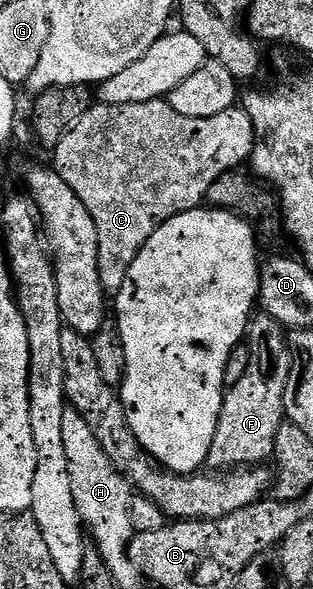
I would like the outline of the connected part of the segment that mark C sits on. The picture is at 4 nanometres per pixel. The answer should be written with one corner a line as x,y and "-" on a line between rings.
166,99
140,101
140,105
98,103
90,107
88,113
84,113
84,117
80,117
80,121
76,121
76,125
72,125
72,129
68,129
68,133
64,133
64,141
60,141
60,145
53,148
54,163
52,162
52,167
60,177
64,177
64,181
68,181
68,189
72,189
76,193
76,197
80,197
80,201
84,201
84,209
88,209
88,213
92,213
92,221
96,221
96,233
100,241
100,281
104,285
104,289
108,293
117,293
128,277
128,269
132,269
132,261
136,261
136,257
140,253
140,249
144,249
148,237
152,237
152,233
156,233
156,229
160,229
160,225
164,225
164,221
185,211
195,211
197,207
203,206
208,189
212,189
212,181
216,181
216,177
220,177
224,173
241,168
242,162
245,159
247,162
253,156
255,142
252,121
248,117
248,113
238,105
229,107
224,113
216,113
216,117
183,117
181,113
176,113
176,109
172,109
172,105

